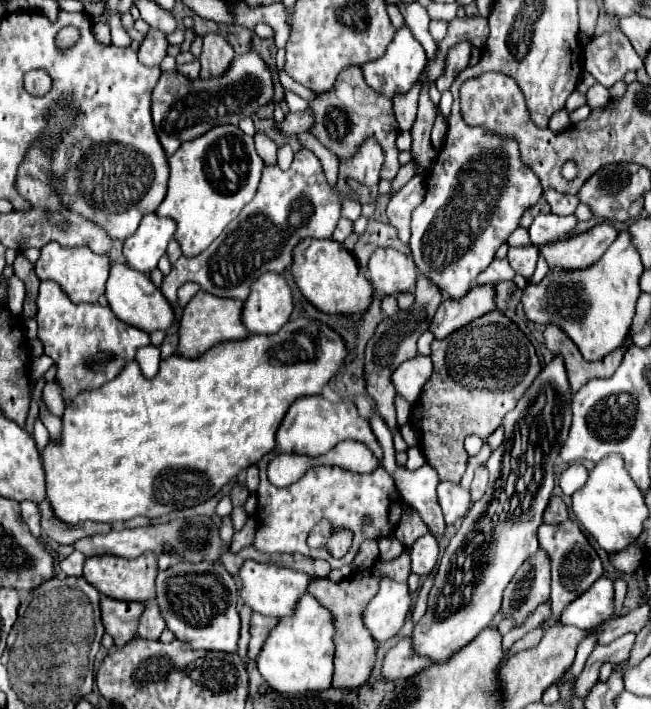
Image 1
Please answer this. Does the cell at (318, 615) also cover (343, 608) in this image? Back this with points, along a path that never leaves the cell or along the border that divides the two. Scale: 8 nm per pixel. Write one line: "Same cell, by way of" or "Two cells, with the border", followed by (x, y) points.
Two cells, with the border (307, 594), (313, 595), (315, 600), (318, 600), (324, 607), (329, 608), (335, 621), (335, 659), (333, 662), (332, 686)

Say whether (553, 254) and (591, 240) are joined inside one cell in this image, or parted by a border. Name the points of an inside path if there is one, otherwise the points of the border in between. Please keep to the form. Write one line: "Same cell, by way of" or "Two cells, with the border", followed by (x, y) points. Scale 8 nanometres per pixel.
Same cell, by way of (578, 242)

